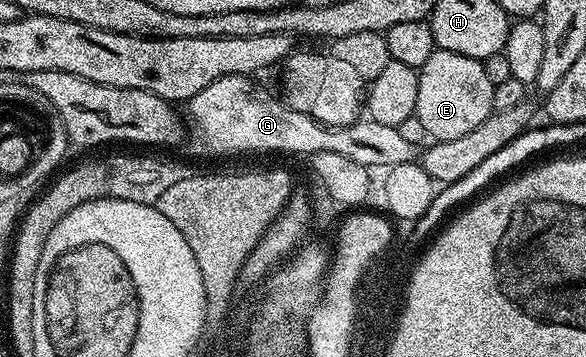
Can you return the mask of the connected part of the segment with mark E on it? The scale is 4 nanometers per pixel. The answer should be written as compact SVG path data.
M453 52L432 53L427 64L418 70L418 102L415 116L422 118L429 137L436 140L453 140L462 134L470 134L478 122L482 122L493 111L492 90L494 85L486 78L483 63Z

